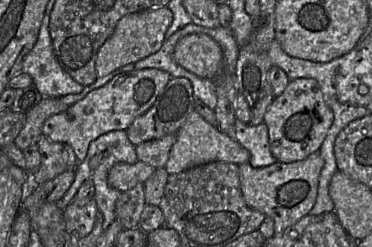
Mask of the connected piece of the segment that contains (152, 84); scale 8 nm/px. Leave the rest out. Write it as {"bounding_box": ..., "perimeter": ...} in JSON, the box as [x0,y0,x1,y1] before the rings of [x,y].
{"bounding_box":[42,68,171,163],"perimeter":[[[158,68],[120,73],[65,111],[50,116],[42,126],[42,135],[53,142],[70,145],[80,163],[85,159],[90,143],[100,135],[113,130],[127,130],[135,118],[153,105],[171,78],[168,72]]]}

